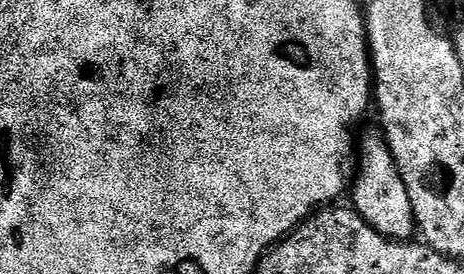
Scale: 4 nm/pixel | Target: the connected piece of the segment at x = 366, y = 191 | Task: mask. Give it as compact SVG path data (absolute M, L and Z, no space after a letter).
M384 135L360 137L359 140L359 160L361 156L361 165L357 168L357 181L352 181L351 192L353 188L352 207L363 219L379 234L383 234L386 240L412 241L415 236L415 221L413 219L413 207L411 198L407 198L407 186L403 186L403 178L395 166L395 158L389 149L389 143L386 142Z

